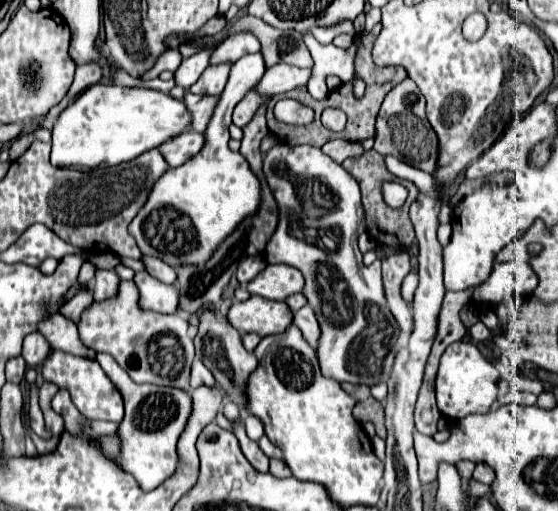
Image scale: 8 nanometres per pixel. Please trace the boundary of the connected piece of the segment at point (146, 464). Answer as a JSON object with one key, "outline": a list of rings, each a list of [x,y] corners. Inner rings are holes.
{"outline":[[[97,355],[103,371],[111,377],[111,383],[117,385],[117,391],[123,395],[125,401],[125,419],[119,425],[121,435],[121,457],[115,461],[121,469],[127,469],[137,483],[151,491],[159,487],[163,481],[175,475],[179,465],[177,441],[185,431],[189,415],[193,411],[191,395],[187,391],[175,387],[159,387],[159,385],[137,385],[133,383],[127,373],[119,367],[119,363],[111,355]],[[149,397],[149,401],[145,401]]]}

